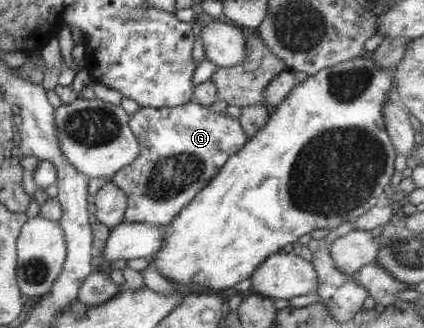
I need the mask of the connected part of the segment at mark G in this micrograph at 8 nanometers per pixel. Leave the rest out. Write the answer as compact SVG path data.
M191 101L173 108L139 108L129 116L128 126L133 137L136 137L139 153L130 165L121 167L111 178L111 182L121 189L126 197L123 222L147 223L161 227L169 224L184 205L217 176L227 158L237 153L247 141L237 118L226 113L216 114Z

